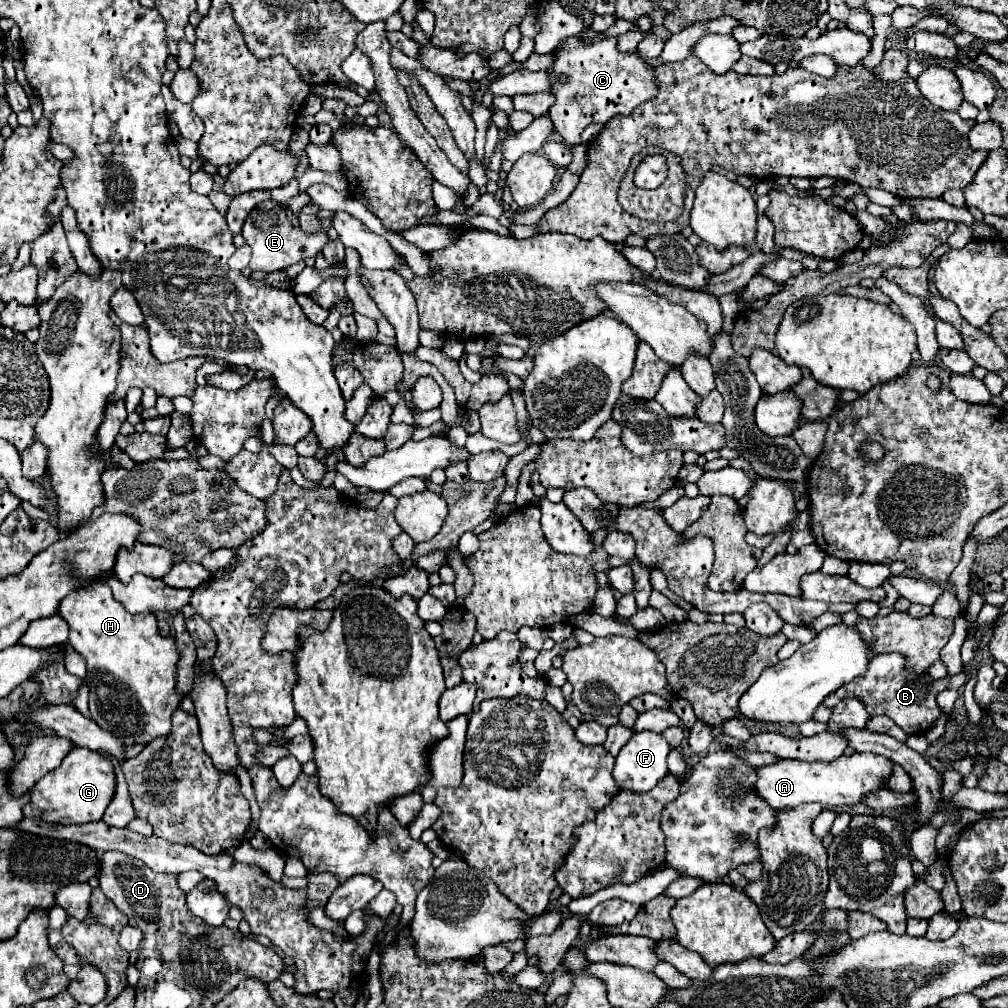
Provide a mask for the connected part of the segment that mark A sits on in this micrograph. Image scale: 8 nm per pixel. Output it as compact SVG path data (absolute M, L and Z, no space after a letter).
M878 754L840 756L832 762L802 762L802 760L778 760L772 766L758 768L758 794L776 810L796 808L806 802L818 802L824 806L852 806L864 800L870 792L882 788L892 776L894 762Z

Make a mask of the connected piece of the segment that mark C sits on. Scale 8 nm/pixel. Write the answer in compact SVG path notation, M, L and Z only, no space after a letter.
M566 38L560 44L558 60L550 68L550 72L564 74L568 78L568 82L564 84L554 84L552 94L556 96L556 104L548 112L552 116L556 132L568 146L580 144L580 134L588 124L606 124L614 116L628 116L634 108L652 100L658 92L654 66L638 54L618 52L616 38L594 44L582 44L576 38Z

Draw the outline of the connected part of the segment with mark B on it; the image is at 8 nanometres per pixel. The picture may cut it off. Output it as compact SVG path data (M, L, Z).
M896 652L894 654L878 654L878 656L872 656L872 660L868 662L868 670L862 676L858 676L850 684L840 686L836 692L828 694L822 704L832 710L842 698L854 696L854 698L862 700L862 704L866 706L870 716L884 716L886 714L890 720L894 720L896 726L900 726L908 734L926 734L936 724L936 720L942 712L936 704L936 694L946 688L959 690L967 681L968 675L964 671L954 677L944 678L944 680L932 680L928 674L916 676L916 674L906 672L904 656L900 656Z

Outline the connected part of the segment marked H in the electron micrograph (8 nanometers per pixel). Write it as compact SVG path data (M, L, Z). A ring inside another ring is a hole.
M106 572L104 576L98 576L96 580L90 580L88 584L72 590L58 606L60 618L64 618L70 626L70 636L68 642L72 648L84 656L88 664L88 676L86 684L90 690L90 716L92 720L124 740L126 746L136 744L136 742L150 742L158 736L168 736L170 734L170 718L172 712L180 706L182 696L176 692L176 662L180 658L174 638L162 638L158 628L156 628L156 618L152 612L142 612L142 614L130 614L124 610L120 602L112 598L112 592L108 586L104 586L104 578L114 576L112 572Z

